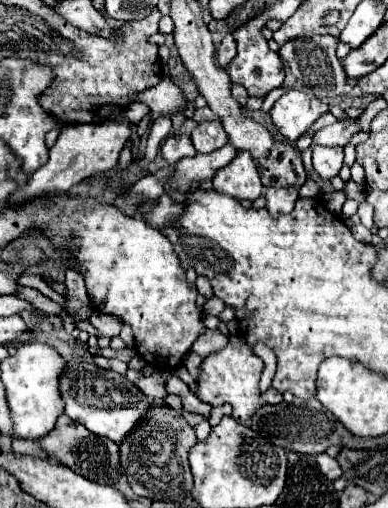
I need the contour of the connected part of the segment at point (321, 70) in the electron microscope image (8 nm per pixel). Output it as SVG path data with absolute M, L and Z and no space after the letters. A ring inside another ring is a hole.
M303 35L287 41L279 47L279 57L289 65L293 77L309 89L315 97L339 97L351 91L351 85L343 73L341 61L335 55L337 39L331 35Z

